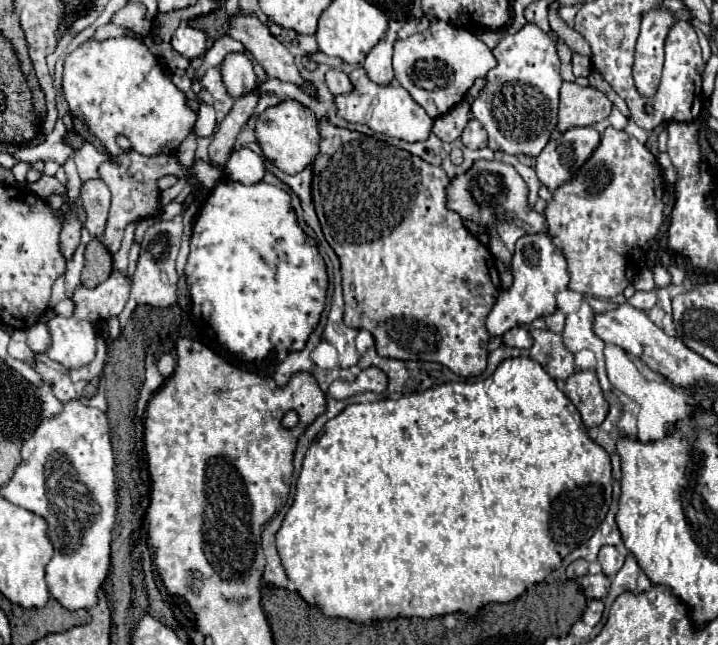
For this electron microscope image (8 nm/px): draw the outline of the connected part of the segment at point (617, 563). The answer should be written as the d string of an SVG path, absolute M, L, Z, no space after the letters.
M605 546L599 552L599 562L603 566L603 574L609 578L615 578L615 574L621 570L625 556L615 546Z

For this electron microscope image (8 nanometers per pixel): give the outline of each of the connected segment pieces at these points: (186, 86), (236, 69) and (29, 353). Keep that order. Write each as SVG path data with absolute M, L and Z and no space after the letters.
M171 72L169 76L171 76L171 80L175 82L175 86L181 88L187 96L189 96L189 92L193 92L193 90L191 90L191 78L189 78L185 72L181 72L181 76L179 76L179 72Z
M233 52L233 54L225 56L225 60L221 64L221 78L223 78L223 86L225 86L227 94L233 98L239 98L239 96L251 92L257 84L253 64L251 64L249 56L243 52Z
M15 330L15 334L11 336L11 342L9 342L9 354L25 364L33 364L37 354L27 346L25 342L25 332L23 330Z

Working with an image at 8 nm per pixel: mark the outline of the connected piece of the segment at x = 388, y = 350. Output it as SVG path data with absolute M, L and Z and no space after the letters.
M321 118L319 122L319 132L321 132L321 142L319 142L319 154L313 162L313 204L323 228L323 234L335 254L341 260L341 274L343 274L343 300L345 300L345 324L351 328L365 328L375 336L375 348L379 356L387 358L397 358L397 360L427 360L427 362L437 362L447 366L451 372L463 378L479 376L485 370L487 364L487 344L489 344L489 332L485 328L485 318L491 312L497 296L499 296L499 276L493 266L493 256L485 246L475 238L465 226L459 214L451 212L445 208L445 188L449 184L447 174L443 172L441 166L427 164L425 160L397 148L389 146L385 142L377 142L373 136L365 136L361 132L353 132L347 128L337 128L333 126L327 118Z

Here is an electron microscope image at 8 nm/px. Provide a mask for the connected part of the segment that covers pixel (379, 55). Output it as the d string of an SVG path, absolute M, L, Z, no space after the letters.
M381 40L367 54L367 58L363 62L363 68L375 84L391 84L393 82L391 56L393 56L393 42L389 42L389 40Z

